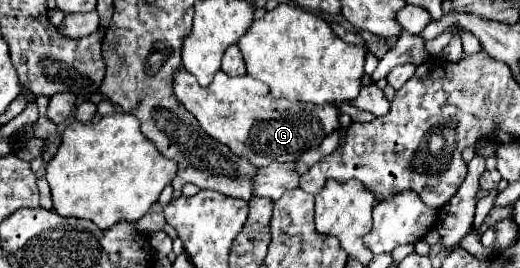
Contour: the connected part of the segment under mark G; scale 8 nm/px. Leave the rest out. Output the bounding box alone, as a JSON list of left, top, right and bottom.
[175,68,339,166]

